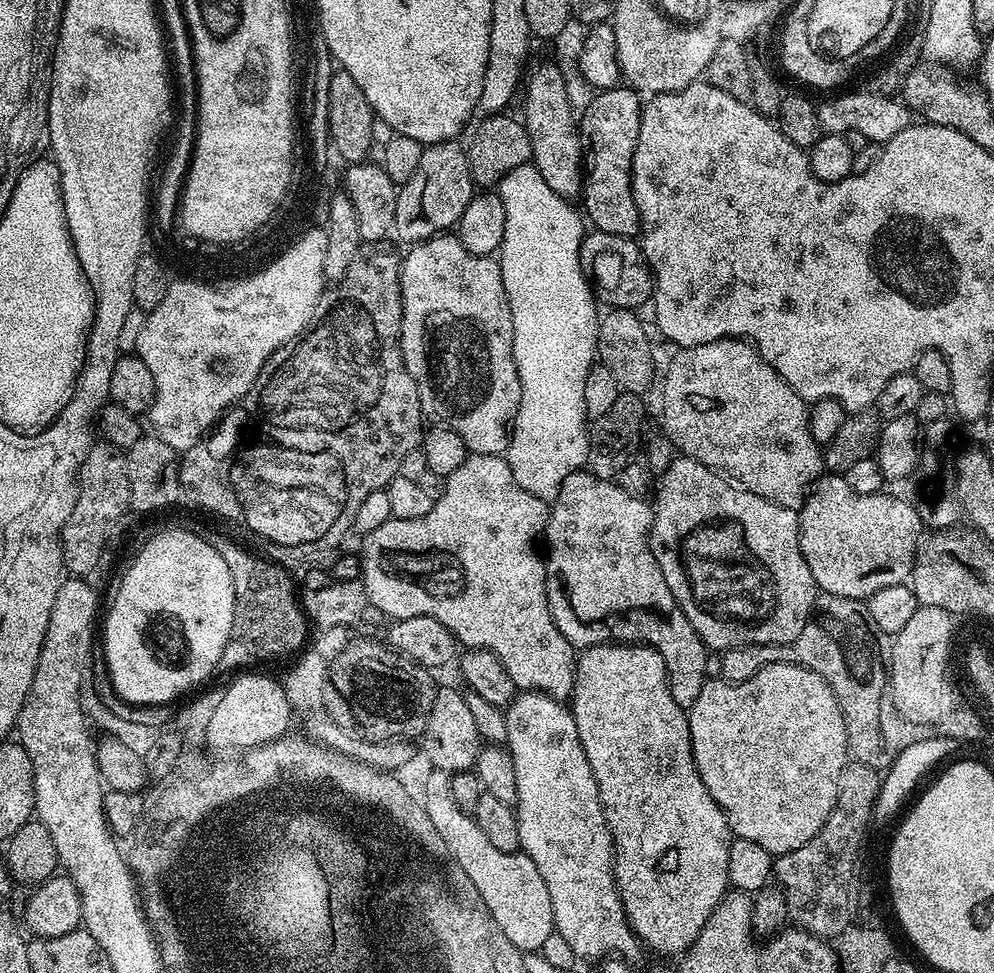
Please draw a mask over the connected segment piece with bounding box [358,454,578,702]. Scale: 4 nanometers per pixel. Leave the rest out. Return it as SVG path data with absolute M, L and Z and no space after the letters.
M470 454L466 458L466 462L462 462L462 466L458 466L458 470L454 470L454 474L450 474L446 477L444 482L444 489L442 494L433 503L430 514L422 514L422 518L412 518L410 520L394 520L390 519L386 522L382 522L382 526L378 526L378 530L370 530L370 534L366 534L363 537L362 544L364 546L360 550L360 564L358 563L358 572L364 581L364 589L368 595L368 603L372 608L376 607L378 611L385 612L388 616L393 616L396 622L405 620L406 618L418 618L419 616L429 616L434 618L438 622L442 622L442 626L446 626L446 630L450 630L456 638L457 645L463 646L465 649L471 650L473 648L481 648L486 650L490 654L494 654L498 658L498 662L502 662L502 666L506 670L506 674L516 684L517 689L525 692L545 692L546 695L552 696L555 700L564 702L571 697L572 687L574 686L574 678L576 677L576 658L578 655L577 649L573 648L572 643L564 637L562 630L558 630L558 626L554 626L554 618L550 614L550 606L548 605L548 599L546 598L546 574L544 573L545 561L536 553L536 539L541 539L542 533L548 526L548 513L550 511L549 501L538 498L534 494L530 494L526 490L522 490L522 486L518 486L518 482L514 478L514 474L510 470L507 459L503 455L491 456L490 454Z

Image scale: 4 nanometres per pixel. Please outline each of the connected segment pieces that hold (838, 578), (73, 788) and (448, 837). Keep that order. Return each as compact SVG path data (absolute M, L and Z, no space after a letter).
M840 474L821 475L812 485L803 508L799 509L800 545L802 558L806 558L806 566L810 566L810 574L814 574L814 582L821 593L867 601L885 586L903 584L911 577L912 563L925 526L911 499L888 495L887 491L858 494L858 490L850 490Z
M68 578L61 583L58 594L54 598L54 610L50 610L50 622L46 626L46 638L40 647L38 654L38 666L34 670L34 682L28 691L26 702L20 711L20 717L16 719L15 731L18 733L18 743L24 747L26 754L30 754L30 762L34 770L34 798L36 799L35 819L50 830L50 838L54 838L54 846L60 855L59 867L76 883L76 889L82 900L94 900L94 908L110 908L104 904L116 904L112 908L120 908L120 904L134 904L132 889L136 887L130 879L128 872L125 872L124 863L121 863L120 856L116 853L116 839L112 835L112 829L108 827L108 819L104 813L104 793L106 791L104 781L100 778L100 771L96 765L96 750L94 747L94 736L88 733L88 724L84 721L84 708L80 705L80 687L86 684L86 669L89 667L89 656L94 645L92 631L97 631L98 616L96 620L96 596L92 593L92 588L88 585L89 581L84 578Z
M433 769L422 788L425 808L448 848L449 857L470 877L504 936L523 953L538 952L555 931L553 903L538 866L523 852L503 852L490 842L476 820L457 806L451 794L449 773Z

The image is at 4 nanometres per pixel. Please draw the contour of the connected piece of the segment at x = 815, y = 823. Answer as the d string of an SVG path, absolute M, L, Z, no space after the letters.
M765 664L762 670L755 672L748 680L740 684L729 684L723 678L705 679L702 686L702 694L692 708L687 709L688 725L690 726L690 738L692 739L692 753L694 762L698 766L698 774L710 790L714 802L724 811L724 817L728 820L729 829L737 840L754 842L757 846L763 846L774 858L786 854L790 850L798 850L798 846L806 846L818 830L830 818L830 814L836 805L838 798L838 782L844 769L849 763L848 735L846 734L846 722L842 710L838 706L838 698L830 690L830 686L814 670L804 668L800 664Z

